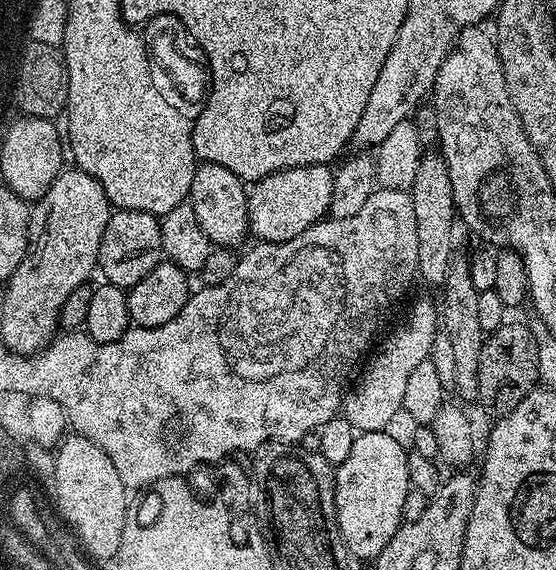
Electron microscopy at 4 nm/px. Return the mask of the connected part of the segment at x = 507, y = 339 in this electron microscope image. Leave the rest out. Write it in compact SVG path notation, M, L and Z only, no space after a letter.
M504 321L491 333L488 333L483 339L483 347L481 348L481 364L477 364L477 380L479 381L479 397L478 401L483 402L483 406L487 410L492 410L495 416L502 416L513 412L513 408L517 408L517 404L521 404L521 400L525 400L525 396L529 396L529 392L536 389L539 379L538 370L538 337L536 331L531 331L523 322Z

